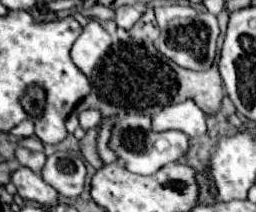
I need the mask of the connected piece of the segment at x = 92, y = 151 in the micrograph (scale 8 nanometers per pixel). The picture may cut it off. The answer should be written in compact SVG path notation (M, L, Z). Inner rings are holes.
M98 129L88 131L88 133L86 133L86 139L82 139L82 141L80 141L80 145L82 145L82 153L84 153L86 161L88 161L94 169L102 169L102 167L104 167L104 163L102 163L100 155L98 155L96 137L98 137Z

